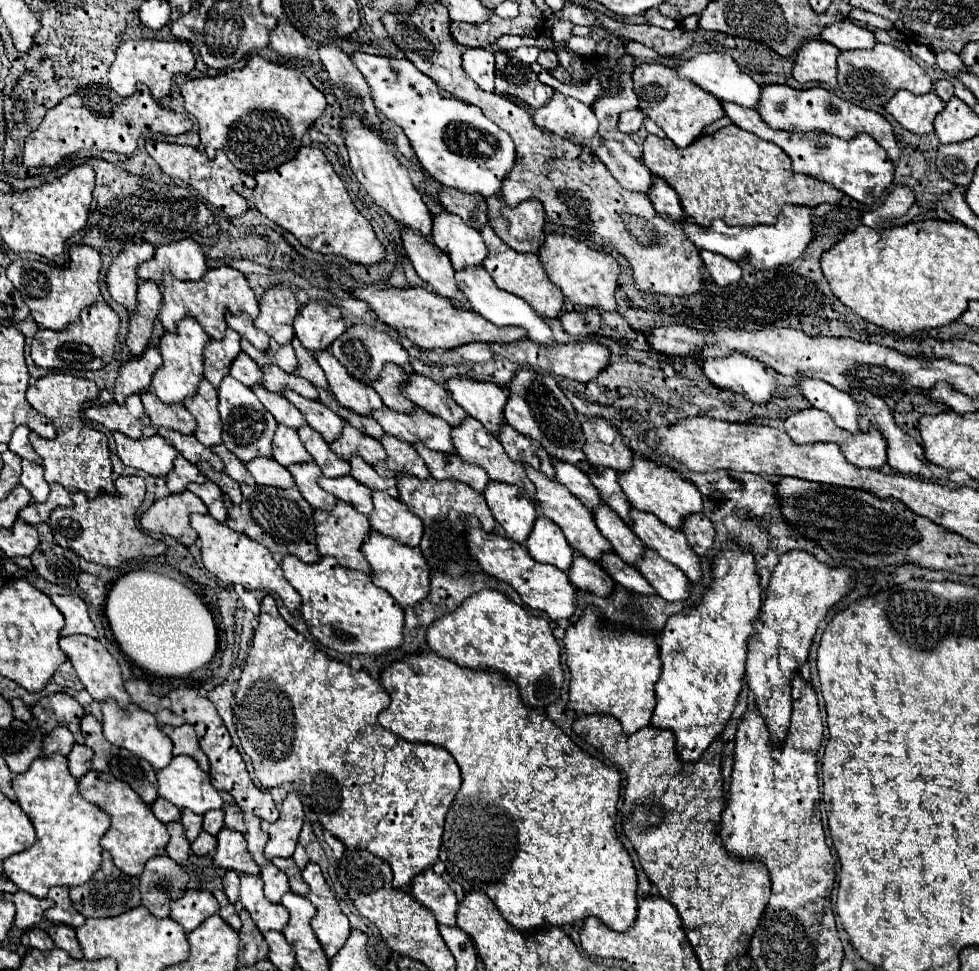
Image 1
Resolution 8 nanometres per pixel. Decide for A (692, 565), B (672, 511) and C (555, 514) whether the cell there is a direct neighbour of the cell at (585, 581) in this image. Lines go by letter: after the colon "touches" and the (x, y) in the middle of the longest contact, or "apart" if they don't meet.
A: apart
B: apart
C: touches (585, 555)

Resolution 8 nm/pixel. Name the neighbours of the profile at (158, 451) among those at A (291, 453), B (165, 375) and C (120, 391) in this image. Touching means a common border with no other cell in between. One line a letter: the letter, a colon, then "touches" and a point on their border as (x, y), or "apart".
A: apart
B: apart
C: apart

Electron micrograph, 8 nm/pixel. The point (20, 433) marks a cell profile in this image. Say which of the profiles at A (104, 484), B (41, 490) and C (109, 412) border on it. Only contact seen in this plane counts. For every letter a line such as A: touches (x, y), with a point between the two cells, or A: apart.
A: touches (34, 449)
B: touches (31, 461)
C: apart

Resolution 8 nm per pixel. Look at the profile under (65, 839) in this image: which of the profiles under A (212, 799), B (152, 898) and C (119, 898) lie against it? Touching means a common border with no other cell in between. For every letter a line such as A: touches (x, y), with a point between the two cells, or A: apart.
A: apart
B: apart
C: touches (92, 875)

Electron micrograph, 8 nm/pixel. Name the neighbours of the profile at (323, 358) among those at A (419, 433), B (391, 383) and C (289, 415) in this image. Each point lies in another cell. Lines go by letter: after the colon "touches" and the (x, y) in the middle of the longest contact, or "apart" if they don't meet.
A: touches (376, 410)
B: touches (377, 394)
C: apart

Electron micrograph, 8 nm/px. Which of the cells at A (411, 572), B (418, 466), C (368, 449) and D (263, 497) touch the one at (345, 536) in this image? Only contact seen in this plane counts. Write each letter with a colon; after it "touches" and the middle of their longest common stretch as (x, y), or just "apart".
A: touches (363, 553)
B: apart
C: apart
D: touches (315, 534)

